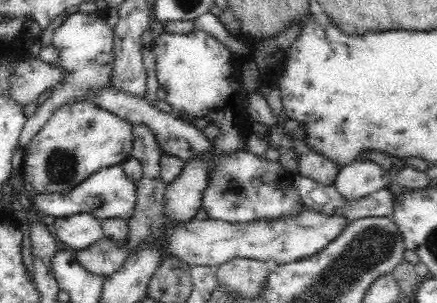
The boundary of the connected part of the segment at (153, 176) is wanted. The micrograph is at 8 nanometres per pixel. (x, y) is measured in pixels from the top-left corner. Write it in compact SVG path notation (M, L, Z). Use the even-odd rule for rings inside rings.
M136 125L133 126L133 146L131 151L131 158L137 159L141 163L142 175L141 179L135 182L135 203L133 203L133 215L128 220L127 239L123 239L123 243L117 243L113 239L106 237L96 241L87 249L79 250L74 254L74 258L81 266L85 266L87 271L95 275L101 275L104 278L113 275L118 269L124 266L126 259L143 244L157 244L159 248L163 248L163 253L166 257L177 258L185 264L191 266L220 266L226 261L235 258L256 259L259 261L269 261L273 259L275 263L286 264L289 262L296 262L311 255L315 255L321 249L325 249L328 243L337 237L345 229L348 224L346 216L325 215L317 213L311 208L305 207L300 216L296 218L277 218L273 221L259 220L251 223L232 224L224 222L223 220L205 218L205 219L185 219L182 221L175 221L166 217L164 212L166 206L166 187L165 182L161 180L161 157L164 152L159 148L157 140L153 132L147 126Z

